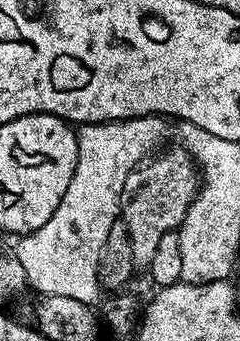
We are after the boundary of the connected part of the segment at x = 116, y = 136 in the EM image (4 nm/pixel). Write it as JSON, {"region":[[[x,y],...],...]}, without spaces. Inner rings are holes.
{"region":[[[142,115],[140,119],[120,119],[117,123],[92,123],[78,128],[77,169],[73,173],[73,181],[69,181],[69,189],[65,189],[65,197],[61,197],[61,205],[57,205],[57,213],[53,213],[53,217],[49,217],[49,221],[45,221],[41,229],[37,229],[31,235],[22,236],[18,240],[19,247],[17,243],[17,254],[27,274],[27,282],[32,288],[36,287],[39,295],[73,297],[73,301],[90,304],[96,302],[95,298],[101,294],[99,258],[109,229],[113,229],[121,215],[119,202],[125,177],[129,177],[129,173],[160,146],[158,143],[167,131],[167,123],[166,118],[158,115]]]}

